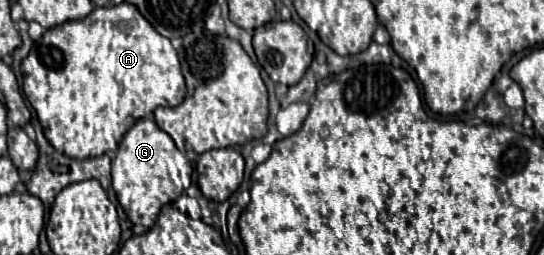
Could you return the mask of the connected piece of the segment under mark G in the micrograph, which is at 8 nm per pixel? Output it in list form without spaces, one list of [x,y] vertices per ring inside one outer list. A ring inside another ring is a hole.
[[[141,118],[123,136],[117,148],[117,156],[111,165],[111,185],[127,218],[133,224],[151,228],[159,216],[161,206],[165,206],[167,202],[175,202],[181,192],[191,185],[193,169],[185,153],[178,150],[169,134],[157,128],[155,120]]]

